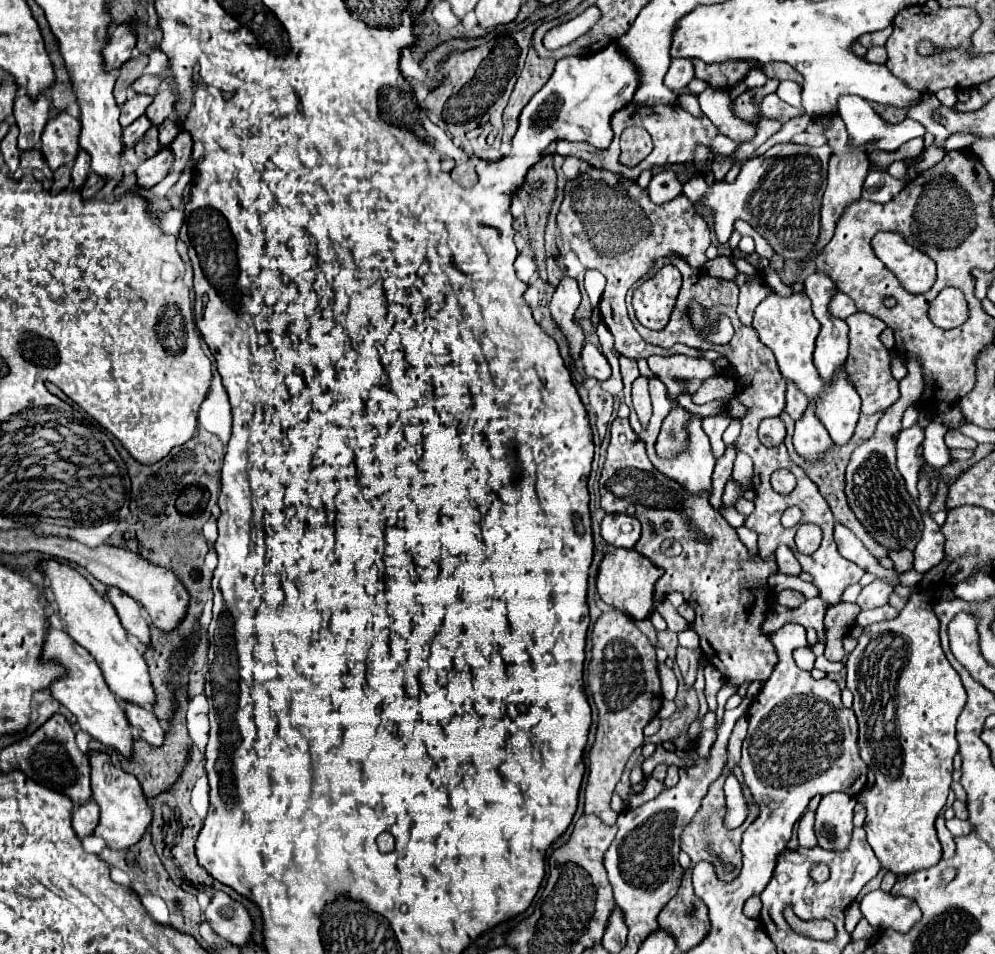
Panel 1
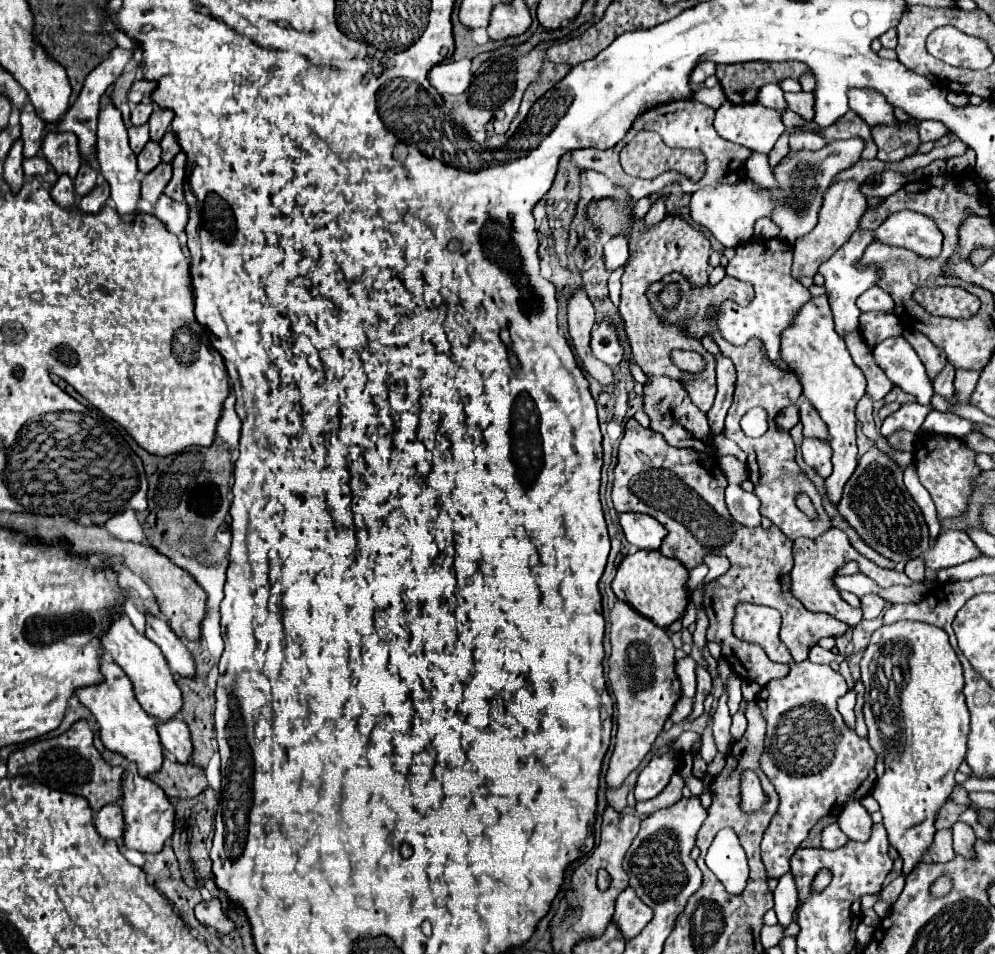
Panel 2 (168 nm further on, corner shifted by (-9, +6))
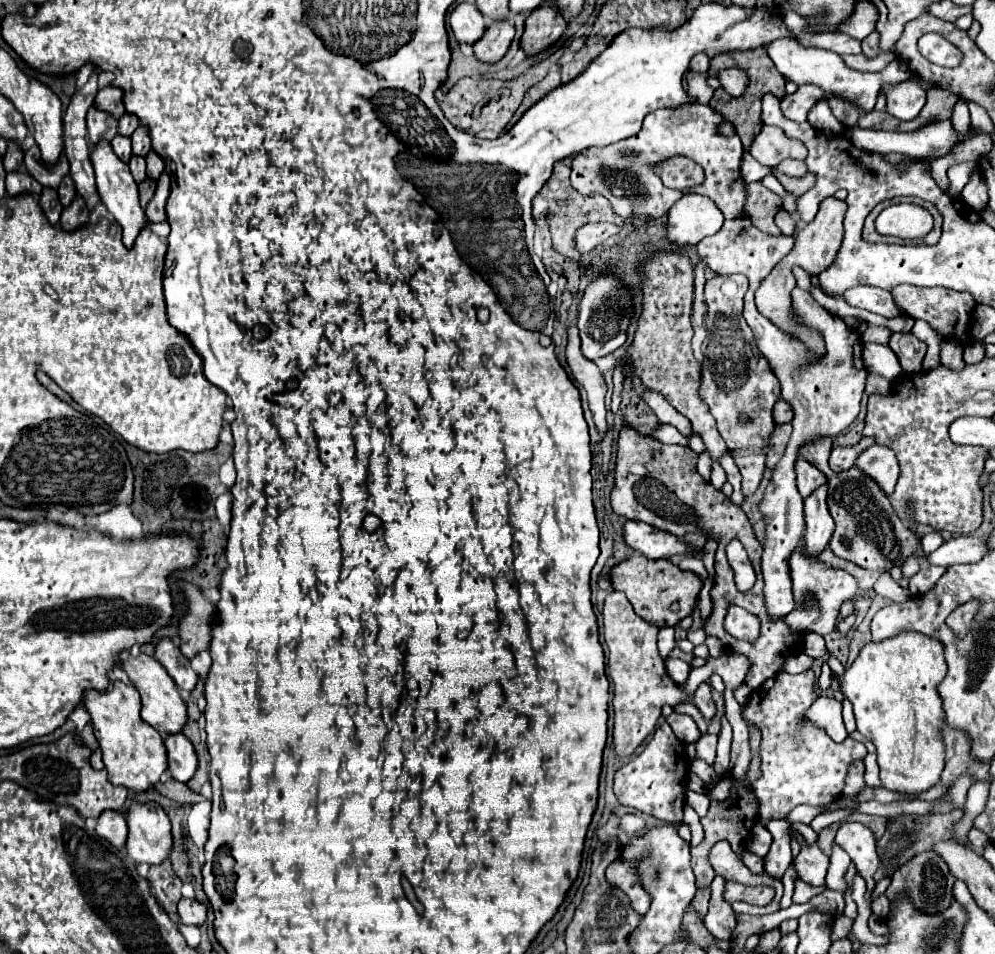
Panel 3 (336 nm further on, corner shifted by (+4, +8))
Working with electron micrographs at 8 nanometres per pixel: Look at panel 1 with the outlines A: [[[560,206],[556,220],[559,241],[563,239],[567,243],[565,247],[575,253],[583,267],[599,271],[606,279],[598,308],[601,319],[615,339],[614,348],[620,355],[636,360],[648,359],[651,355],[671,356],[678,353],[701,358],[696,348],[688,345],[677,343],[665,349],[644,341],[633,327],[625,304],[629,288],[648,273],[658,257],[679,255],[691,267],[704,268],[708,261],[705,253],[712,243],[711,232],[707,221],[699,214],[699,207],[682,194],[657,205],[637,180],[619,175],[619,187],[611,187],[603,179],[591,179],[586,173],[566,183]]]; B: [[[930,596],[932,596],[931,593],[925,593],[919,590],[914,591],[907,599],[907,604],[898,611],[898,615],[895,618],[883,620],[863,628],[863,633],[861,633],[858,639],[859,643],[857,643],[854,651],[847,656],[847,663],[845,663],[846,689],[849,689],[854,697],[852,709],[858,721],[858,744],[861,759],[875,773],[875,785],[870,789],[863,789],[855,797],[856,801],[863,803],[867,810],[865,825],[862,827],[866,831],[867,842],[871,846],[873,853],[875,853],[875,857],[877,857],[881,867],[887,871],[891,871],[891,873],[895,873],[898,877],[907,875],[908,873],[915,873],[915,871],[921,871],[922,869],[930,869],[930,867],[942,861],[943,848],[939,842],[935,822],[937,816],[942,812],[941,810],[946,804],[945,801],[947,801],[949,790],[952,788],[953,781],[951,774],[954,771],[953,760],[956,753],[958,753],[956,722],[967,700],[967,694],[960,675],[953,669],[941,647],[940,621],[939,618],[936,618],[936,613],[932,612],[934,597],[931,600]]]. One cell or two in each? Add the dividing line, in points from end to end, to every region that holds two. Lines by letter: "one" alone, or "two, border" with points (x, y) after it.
A: one
B: one

